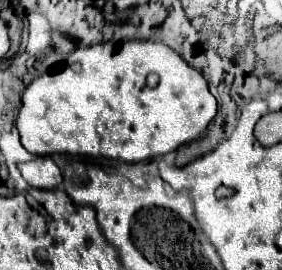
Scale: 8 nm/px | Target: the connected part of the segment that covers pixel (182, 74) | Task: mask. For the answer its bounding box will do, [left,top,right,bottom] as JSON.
[17,41,217,163]

